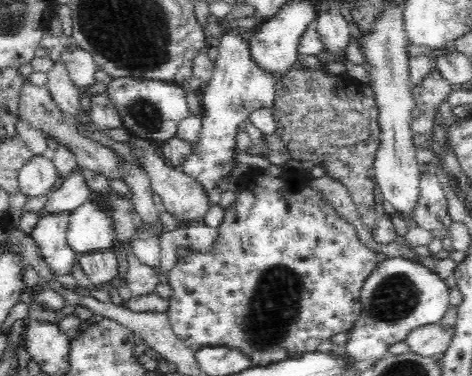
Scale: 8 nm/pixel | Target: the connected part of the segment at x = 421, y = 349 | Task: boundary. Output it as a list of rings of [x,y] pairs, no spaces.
[[[438,324],[424,325],[424,327],[410,332],[404,341],[406,341],[410,353],[432,358],[447,350],[452,336],[452,329],[443,331]]]

